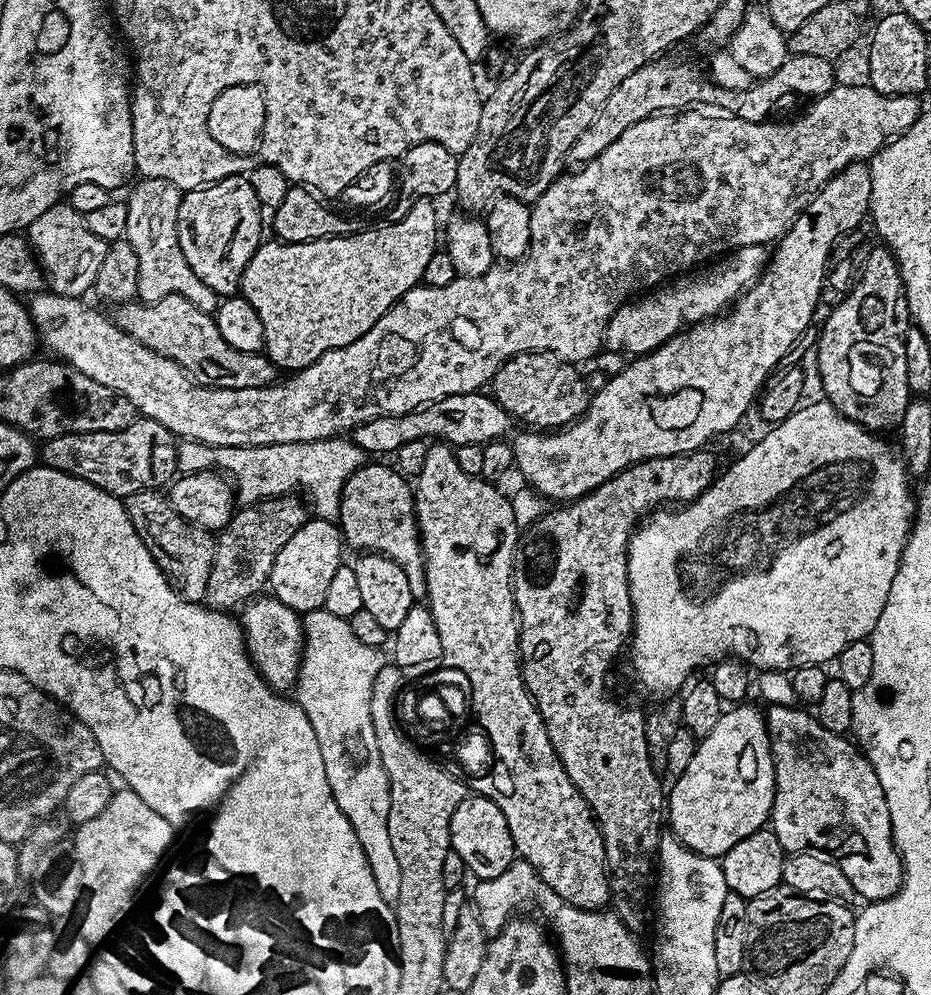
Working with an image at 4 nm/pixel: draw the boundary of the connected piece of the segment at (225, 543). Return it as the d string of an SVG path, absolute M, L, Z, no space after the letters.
M296 494L272 496L269 500L259 500L257 504L246 504L233 511L230 522L218 532L216 558L206 593L207 603L211 607L232 610L235 604L243 605L259 597L263 588L265 591L278 554L293 543L292 539L308 520L309 505L298 497Z

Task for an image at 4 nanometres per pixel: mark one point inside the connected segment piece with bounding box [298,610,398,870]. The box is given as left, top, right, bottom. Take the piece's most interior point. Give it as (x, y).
(336, 674)

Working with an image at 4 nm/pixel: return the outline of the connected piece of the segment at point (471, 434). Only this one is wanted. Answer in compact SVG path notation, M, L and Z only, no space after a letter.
M475 391L467 392L461 396L447 396L441 400L433 400L431 404L415 412L395 417L394 422L390 422L389 417L386 416L370 420L366 425L368 433L365 434L363 443L369 453L388 452L388 454L395 453L399 445L416 437L439 438L452 446L457 446L456 444L460 444L459 446L483 446L488 441L505 435L504 431L508 428L510 416L499 407L491 395L480 395L484 394Z

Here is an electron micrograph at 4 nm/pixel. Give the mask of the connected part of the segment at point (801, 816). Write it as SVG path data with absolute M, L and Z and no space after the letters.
M773 704L767 709L766 719L768 721L769 735L772 738L772 755L776 761L776 797L772 803L772 815L770 817L771 831L776 833L778 842L784 848L785 853L794 852L823 852L825 856L831 856L838 866L842 866L842 874L850 878L854 886L857 897L863 898L868 902L877 900L891 900L899 893L905 878L902 857L897 849L896 841L892 835L892 811L886 802L886 794L882 790L882 782L878 782L878 774L874 766L868 761L868 757L847 735L831 732L820 725L819 719L808 712L803 712L800 706L776 705Z

